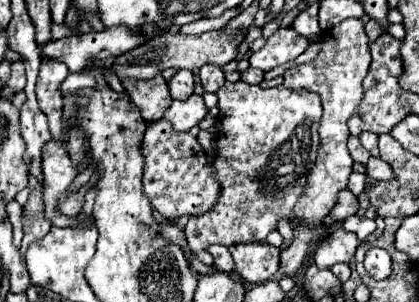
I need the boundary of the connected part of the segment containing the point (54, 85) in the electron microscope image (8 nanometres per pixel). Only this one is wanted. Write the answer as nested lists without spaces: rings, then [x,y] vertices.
[[[43,58],[41,70],[37,78],[37,100],[41,110],[49,118],[49,130],[53,136],[61,134],[61,108],[63,96],[59,92],[59,84],[69,76],[69,68],[57,60]]]

